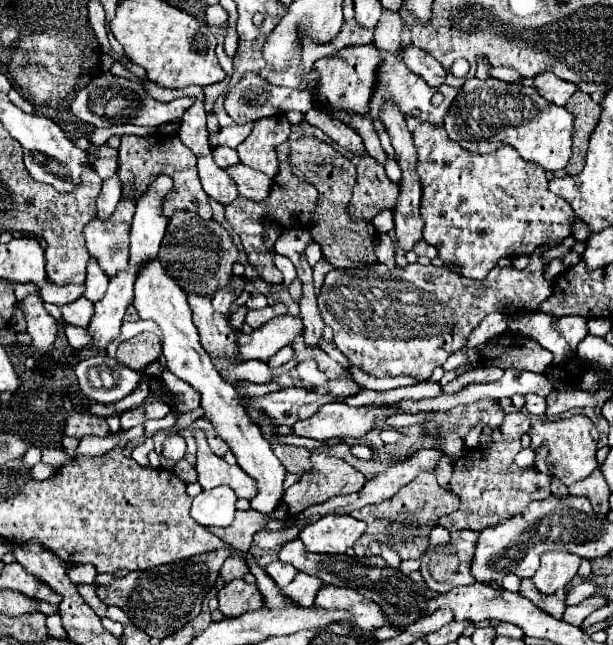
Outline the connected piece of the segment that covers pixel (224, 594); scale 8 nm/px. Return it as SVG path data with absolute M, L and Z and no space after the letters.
M245 580L227 582L219 594L219 610L225 616L241 616L251 610L263 608L263 596L255 584L247 584Z

